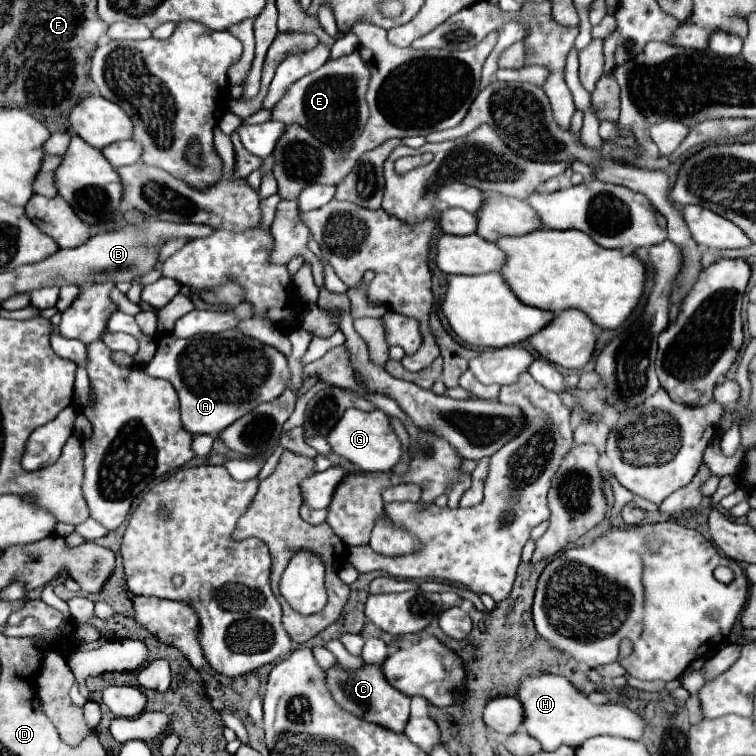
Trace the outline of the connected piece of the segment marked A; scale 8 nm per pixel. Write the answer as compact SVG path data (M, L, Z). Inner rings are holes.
M237 330L193 336L189 340L177 340L165 334L157 340L157 354L145 366L145 372L173 384L181 400L181 422L185 430L211 436L217 436L257 404L275 400L289 382L287 358Z

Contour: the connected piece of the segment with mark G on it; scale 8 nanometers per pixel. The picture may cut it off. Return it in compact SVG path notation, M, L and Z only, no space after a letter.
M357 408L345 410L341 420L329 430L327 442L339 458L353 462L361 472L387 472L401 460L401 442L389 426L387 414L381 410L363 412Z

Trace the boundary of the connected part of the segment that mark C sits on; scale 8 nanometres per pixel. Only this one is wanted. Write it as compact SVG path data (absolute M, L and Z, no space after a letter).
M337 662L325 670L325 682L333 700L337 700L343 710L351 712L353 716L359 716L361 720L403 732L409 718L409 696L393 690L377 664L363 664L361 668L343 668Z

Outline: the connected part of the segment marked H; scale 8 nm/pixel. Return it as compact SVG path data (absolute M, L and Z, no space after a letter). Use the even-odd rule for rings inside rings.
M559 674L529 676L517 686L517 698L523 704L523 730L535 738L543 750L555 750L559 746L577 748L581 742L593 736L621 736L629 740L641 740L645 722L623 704L593 704L583 692L579 692L567 678Z

